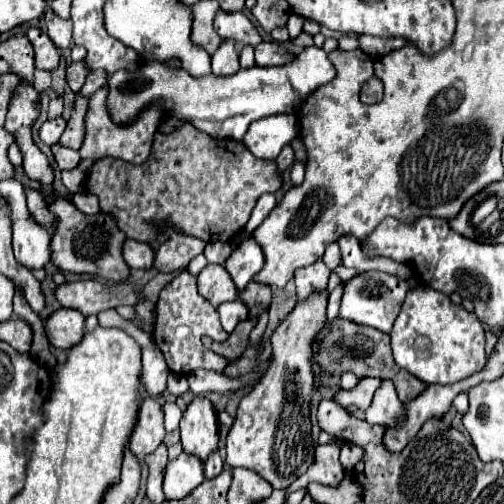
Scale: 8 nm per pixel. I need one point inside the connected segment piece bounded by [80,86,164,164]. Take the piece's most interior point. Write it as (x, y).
(132, 143)

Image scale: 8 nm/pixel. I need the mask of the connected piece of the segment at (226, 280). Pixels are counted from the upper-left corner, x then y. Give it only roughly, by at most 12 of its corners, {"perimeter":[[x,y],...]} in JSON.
{"perimeter":[[220,264],[198,276],[198,292],[212,304],[236,300],[236,286]]}

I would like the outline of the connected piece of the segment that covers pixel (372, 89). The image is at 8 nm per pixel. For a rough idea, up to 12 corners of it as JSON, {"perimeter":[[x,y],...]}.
{"perimeter":[[374,76],[362,86],[360,102],[382,100],[382,82]]}

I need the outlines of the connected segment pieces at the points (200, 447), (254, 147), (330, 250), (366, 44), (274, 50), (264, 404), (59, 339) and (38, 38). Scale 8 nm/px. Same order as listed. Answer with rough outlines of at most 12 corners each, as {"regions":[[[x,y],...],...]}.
{"regions":[[[196,396],[180,420],[184,452],[202,462],[218,448],[218,418]],[[278,114],[252,122],[240,142],[256,158],[276,160],[298,136],[298,120]],[[337,242],[326,247],[323,261],[330,270],[341,266]],[[360,36],[368,56],[384,56],[408,44],[406,38]],[[276,42],[256,46],[258,66],[284,66],[294,60]],[[314,290],[270,336],[226,464],[288,488],[314,462]],[[60,308],[44,320],[54,348],[68,350],[84,334],[84,316]],[[42,28],[26,34],[34,46],[36,68],[54,70],[60,52]]]}

